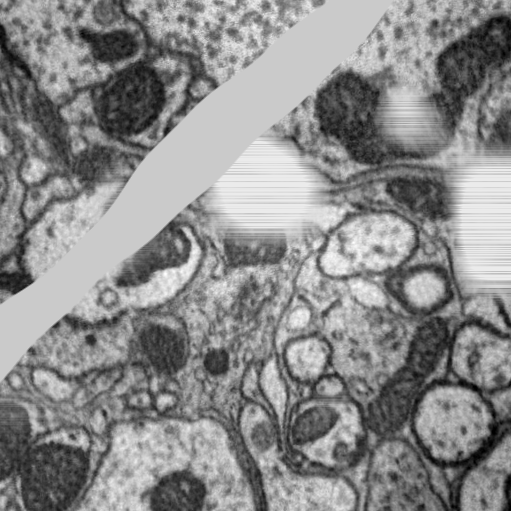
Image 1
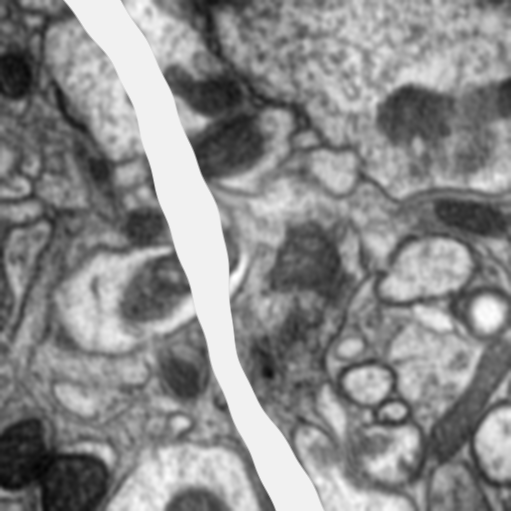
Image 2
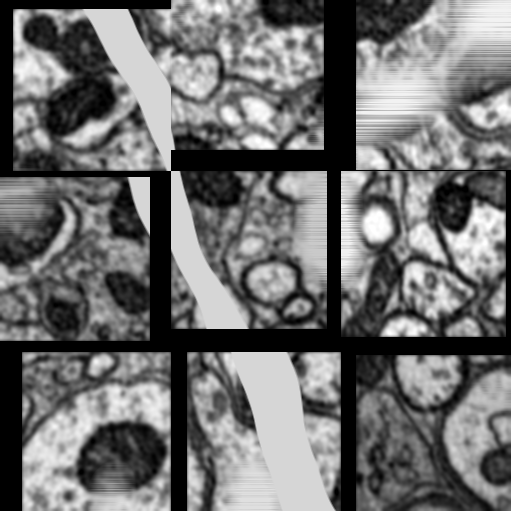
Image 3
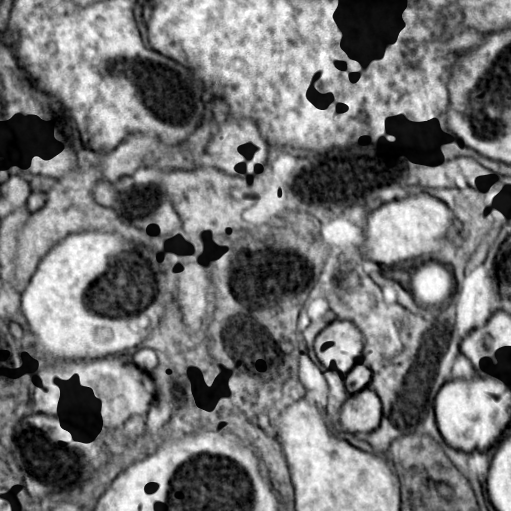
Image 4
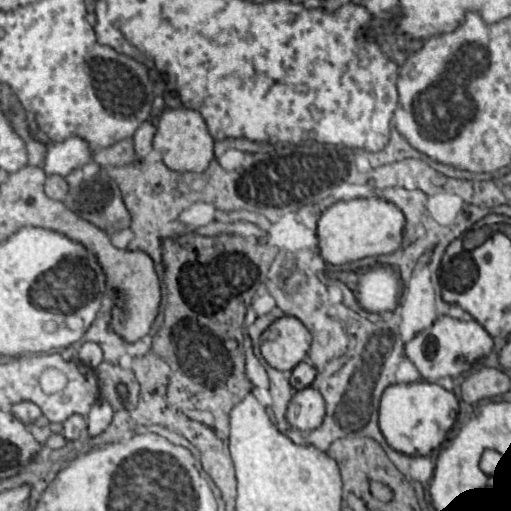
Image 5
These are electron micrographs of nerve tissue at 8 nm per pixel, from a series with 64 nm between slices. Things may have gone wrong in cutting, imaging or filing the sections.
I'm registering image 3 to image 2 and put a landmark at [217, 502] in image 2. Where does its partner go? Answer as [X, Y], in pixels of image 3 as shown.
[146, 438]

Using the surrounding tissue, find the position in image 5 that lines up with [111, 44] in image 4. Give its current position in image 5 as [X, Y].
[63, 37]

